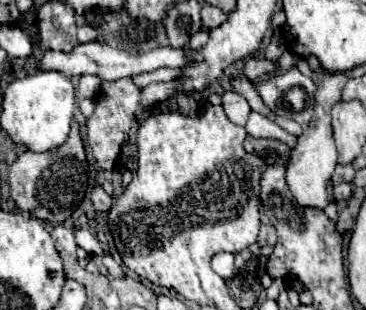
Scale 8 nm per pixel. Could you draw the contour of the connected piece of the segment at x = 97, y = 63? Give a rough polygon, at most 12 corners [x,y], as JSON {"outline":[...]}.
{"outline":[[100,42],[48,50],[40,68],[118,80],[162,66],[182,68],[184,50],[128,54]]}

